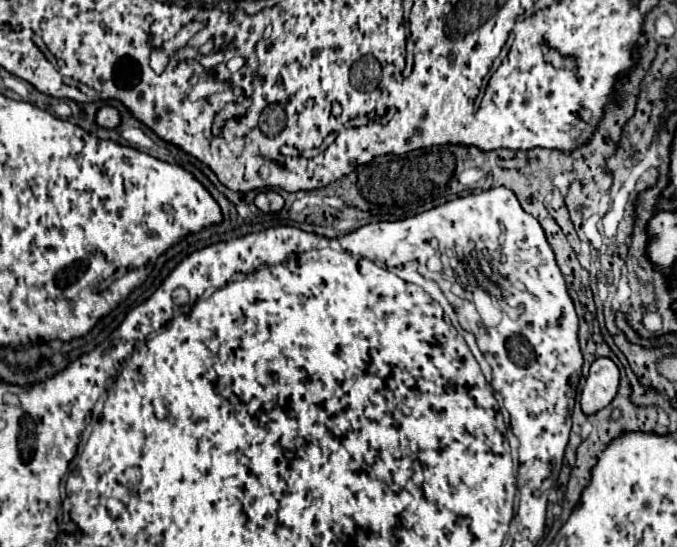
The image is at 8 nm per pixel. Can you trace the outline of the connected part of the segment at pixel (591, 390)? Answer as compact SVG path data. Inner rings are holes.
M598 358L590 368L588 382L580 396L582 412L590 416L606 408L616 396L618 380L620 380L620 374L618 374L616 364L610 358Z

